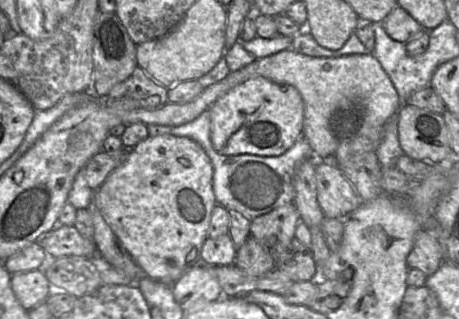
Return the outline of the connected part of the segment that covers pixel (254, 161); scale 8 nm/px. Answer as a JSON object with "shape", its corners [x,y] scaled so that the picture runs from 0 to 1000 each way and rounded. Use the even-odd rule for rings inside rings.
{"shape":[[[455,342],[442,348],[420,379],[392,395],[329,389],[320,392],[320,404],[329,426],[370,420],[407,429],[431,448],[464,520],[462,592],[473,639],[495,658],[521,665],[542,693],[606,649],[641,636],[645,517],[664,498],[684,495],[682,470],[664,429],[651,433],[634,464],[608,489],[481,486],[468,473],[458,436]]]}

